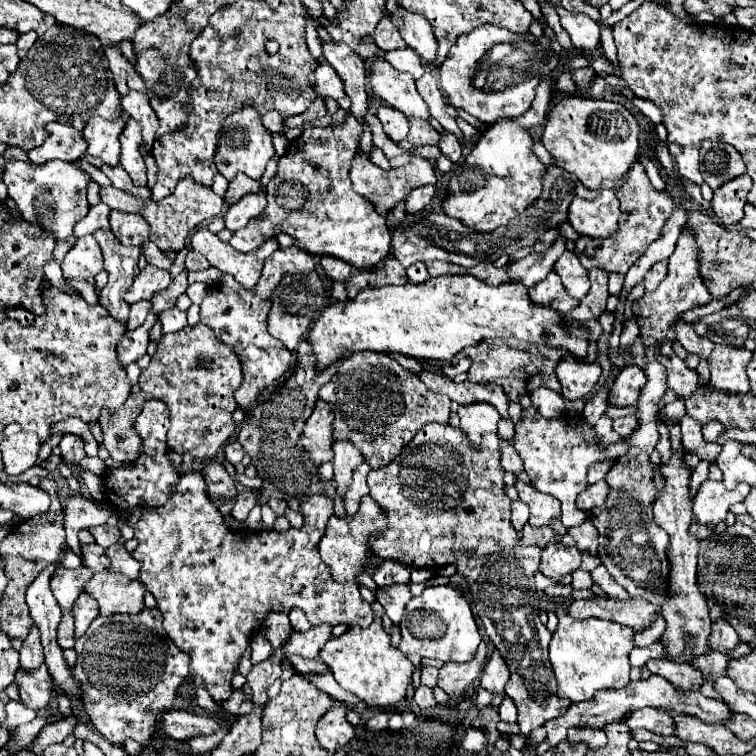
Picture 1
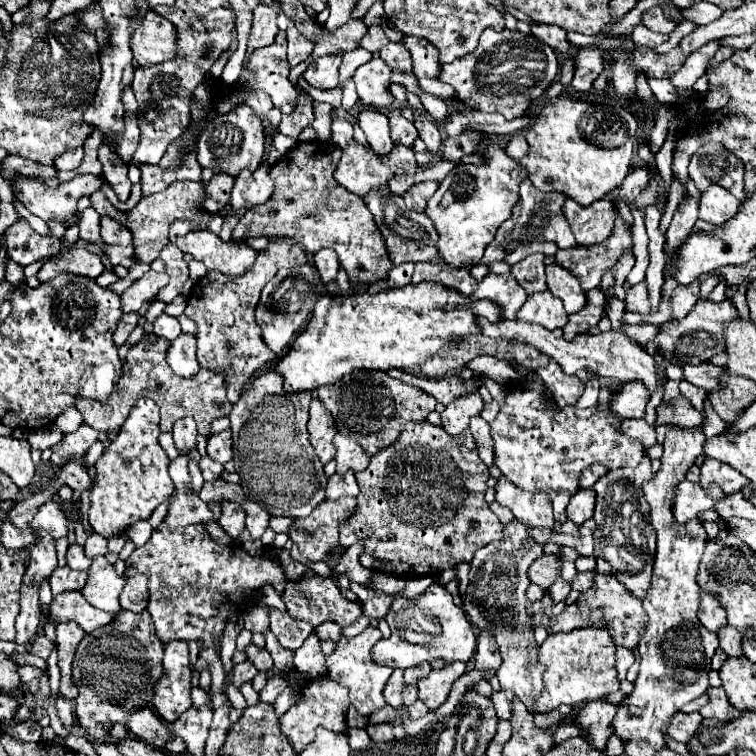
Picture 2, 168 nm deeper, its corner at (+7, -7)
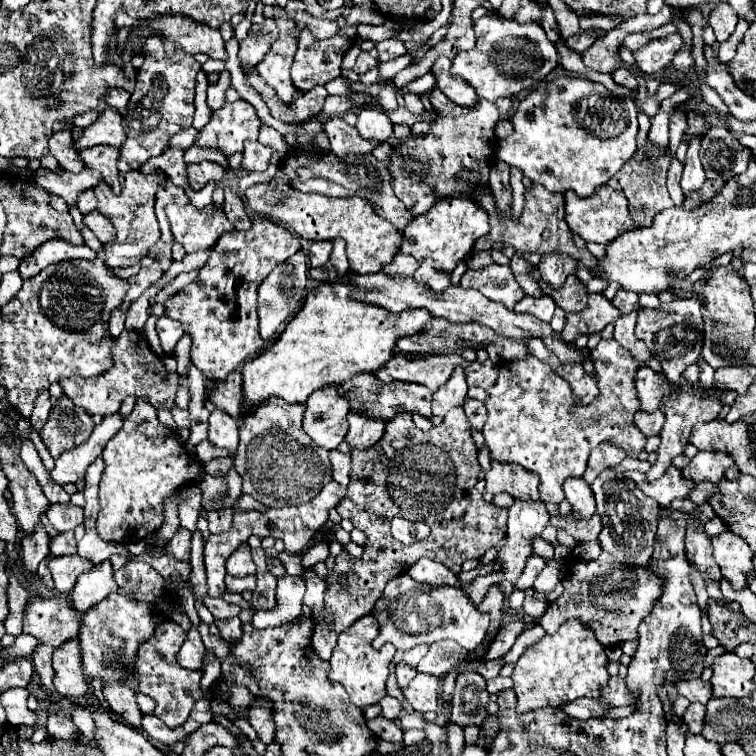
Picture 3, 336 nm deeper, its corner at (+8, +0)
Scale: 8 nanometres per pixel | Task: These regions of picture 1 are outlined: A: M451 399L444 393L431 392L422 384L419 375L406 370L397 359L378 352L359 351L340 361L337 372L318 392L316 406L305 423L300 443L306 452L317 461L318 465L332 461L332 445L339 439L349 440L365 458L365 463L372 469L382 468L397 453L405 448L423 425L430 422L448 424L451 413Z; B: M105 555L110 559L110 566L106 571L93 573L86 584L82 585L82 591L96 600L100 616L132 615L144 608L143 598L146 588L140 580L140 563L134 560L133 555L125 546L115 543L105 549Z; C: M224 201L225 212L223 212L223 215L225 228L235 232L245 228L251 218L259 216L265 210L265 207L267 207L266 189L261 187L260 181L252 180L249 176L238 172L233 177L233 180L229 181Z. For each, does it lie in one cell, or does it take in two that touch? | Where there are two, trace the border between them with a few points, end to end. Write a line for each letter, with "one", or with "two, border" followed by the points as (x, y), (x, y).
A: two, border (318, 399), (322, 399), (331, 406), (334, 440)
B: two, border (106, 570), (121, 577), (137, 579)
C: two, border (262, 188), (254, 192), (247, 192), (235, 203), (225, 206)

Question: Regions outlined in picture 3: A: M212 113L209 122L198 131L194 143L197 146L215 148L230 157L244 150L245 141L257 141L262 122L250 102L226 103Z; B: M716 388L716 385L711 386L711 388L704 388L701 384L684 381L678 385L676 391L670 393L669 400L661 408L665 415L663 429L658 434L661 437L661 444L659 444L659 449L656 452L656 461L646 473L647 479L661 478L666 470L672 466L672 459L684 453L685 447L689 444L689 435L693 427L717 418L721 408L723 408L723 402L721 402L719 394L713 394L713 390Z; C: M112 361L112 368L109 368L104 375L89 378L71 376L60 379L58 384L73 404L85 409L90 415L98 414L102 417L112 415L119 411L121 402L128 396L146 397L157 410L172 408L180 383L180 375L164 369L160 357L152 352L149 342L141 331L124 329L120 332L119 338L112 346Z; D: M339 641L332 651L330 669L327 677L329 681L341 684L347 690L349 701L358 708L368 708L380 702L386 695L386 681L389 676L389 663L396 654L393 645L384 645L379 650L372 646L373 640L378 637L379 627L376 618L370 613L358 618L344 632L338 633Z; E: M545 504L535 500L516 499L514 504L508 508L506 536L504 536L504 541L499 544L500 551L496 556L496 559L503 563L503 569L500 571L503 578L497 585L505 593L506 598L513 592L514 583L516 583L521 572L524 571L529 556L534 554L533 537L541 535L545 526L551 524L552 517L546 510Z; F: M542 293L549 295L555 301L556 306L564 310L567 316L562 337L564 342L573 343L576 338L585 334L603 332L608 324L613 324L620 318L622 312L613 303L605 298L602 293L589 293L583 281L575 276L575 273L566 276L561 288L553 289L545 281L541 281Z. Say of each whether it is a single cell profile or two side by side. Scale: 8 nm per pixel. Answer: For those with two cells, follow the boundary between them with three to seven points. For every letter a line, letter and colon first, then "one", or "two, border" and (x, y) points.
A: one
B: one
C: one
D: one
E: one
F: two, border (590, 293), (582, 310), (567, 313)

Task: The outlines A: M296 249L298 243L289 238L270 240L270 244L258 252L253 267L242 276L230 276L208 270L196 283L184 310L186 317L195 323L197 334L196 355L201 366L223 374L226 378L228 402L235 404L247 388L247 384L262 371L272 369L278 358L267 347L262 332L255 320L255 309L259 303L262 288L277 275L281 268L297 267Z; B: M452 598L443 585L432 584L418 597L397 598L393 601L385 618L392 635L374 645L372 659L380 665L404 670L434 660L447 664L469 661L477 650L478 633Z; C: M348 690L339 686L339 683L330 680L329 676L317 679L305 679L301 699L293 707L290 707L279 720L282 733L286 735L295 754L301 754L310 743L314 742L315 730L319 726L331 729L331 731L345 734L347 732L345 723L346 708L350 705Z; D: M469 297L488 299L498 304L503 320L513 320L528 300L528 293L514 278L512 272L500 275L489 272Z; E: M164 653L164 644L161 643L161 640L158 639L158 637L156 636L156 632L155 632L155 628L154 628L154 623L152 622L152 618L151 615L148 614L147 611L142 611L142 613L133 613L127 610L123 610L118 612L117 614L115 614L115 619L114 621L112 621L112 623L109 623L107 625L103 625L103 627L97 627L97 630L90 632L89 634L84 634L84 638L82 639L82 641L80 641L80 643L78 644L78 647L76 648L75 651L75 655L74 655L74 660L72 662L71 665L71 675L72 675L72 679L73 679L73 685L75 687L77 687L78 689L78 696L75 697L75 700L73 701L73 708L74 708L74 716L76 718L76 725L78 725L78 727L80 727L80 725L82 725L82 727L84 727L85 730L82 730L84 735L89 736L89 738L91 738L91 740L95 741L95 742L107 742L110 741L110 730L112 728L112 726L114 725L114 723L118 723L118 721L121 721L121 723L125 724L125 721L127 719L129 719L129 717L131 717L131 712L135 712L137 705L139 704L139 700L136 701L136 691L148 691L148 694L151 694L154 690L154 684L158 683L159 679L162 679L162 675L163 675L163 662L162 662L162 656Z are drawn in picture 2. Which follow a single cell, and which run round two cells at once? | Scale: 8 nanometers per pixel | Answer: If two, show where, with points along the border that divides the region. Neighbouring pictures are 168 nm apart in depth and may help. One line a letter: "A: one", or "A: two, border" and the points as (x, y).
A: one
B: one
C: one
D: one
E: one

